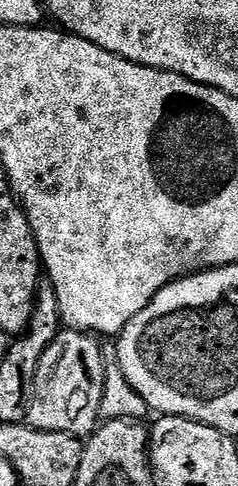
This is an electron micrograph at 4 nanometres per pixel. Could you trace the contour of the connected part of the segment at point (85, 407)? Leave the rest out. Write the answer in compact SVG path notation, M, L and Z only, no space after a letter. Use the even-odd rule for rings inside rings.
M62 329L47 345L43 357L39 361L39 369L35 369L35 381L29 390L27 413L25 418L29 426L44 431L67 433L78 437L88 437L97 430L102 418L101 402L103 401L103 381L105 380L105 362L101 352L102 340L87 331Z

